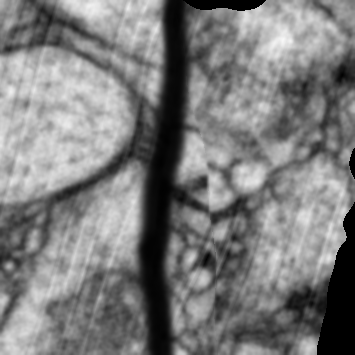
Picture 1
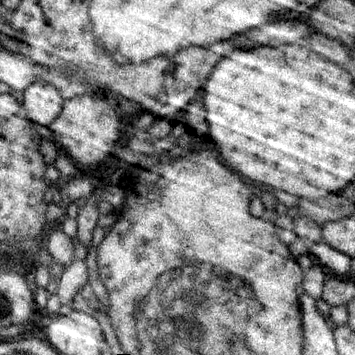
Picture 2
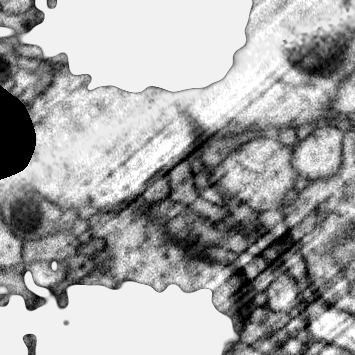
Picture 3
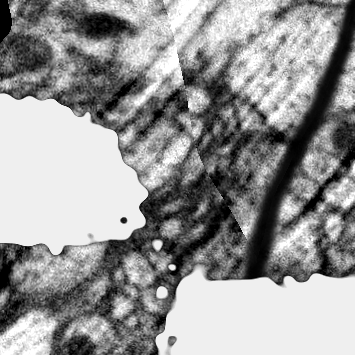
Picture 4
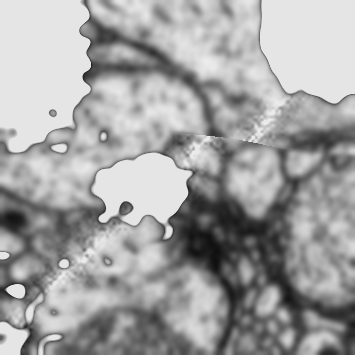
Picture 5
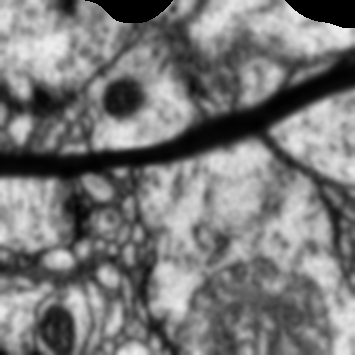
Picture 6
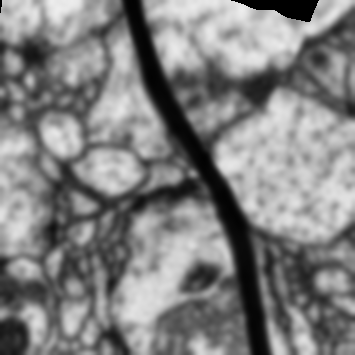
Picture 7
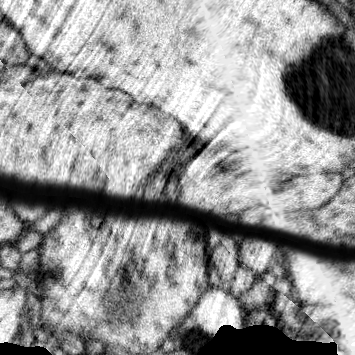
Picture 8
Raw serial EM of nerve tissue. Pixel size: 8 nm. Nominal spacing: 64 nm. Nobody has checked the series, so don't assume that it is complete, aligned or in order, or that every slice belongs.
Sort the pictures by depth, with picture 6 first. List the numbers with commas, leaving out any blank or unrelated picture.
6, 7, 1, 2, 5, 4, 3, 8

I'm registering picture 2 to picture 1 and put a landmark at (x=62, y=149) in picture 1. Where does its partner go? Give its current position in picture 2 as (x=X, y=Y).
(x=273, y=149)

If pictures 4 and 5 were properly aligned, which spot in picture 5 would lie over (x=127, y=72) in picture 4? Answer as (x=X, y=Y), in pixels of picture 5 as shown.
(x=314, y=112)

